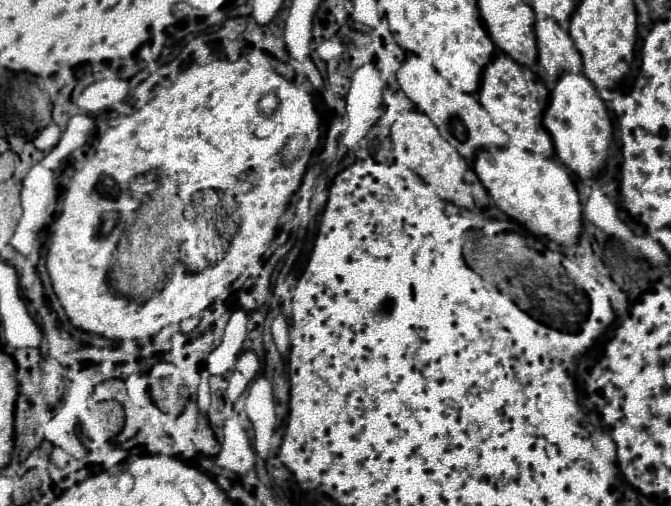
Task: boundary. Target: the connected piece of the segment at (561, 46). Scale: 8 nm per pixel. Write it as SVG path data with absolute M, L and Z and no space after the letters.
M538 18L534 24L536 42L538 42L538 66L550 76L562 72L578 72L582 56L574 48L574 42L564 24L552 18Z

